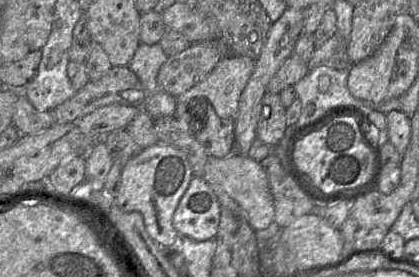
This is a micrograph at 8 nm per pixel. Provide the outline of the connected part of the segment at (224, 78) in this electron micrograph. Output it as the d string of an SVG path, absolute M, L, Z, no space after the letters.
M224 55L203 81L175 97L176 103L189 102L194 98L201 98L213 106L220 118L235 120L238 112L239 97L253 73L254 61L255 59L247 56Z

